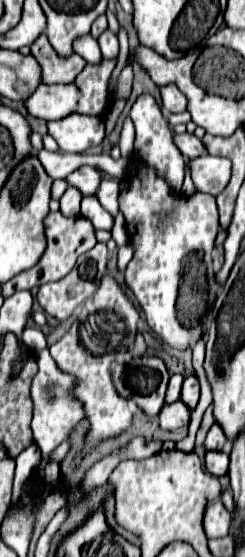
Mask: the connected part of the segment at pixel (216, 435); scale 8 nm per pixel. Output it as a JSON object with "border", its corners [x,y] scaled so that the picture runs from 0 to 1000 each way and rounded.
{"border":[[[869,761],[845,776],[845,786],[837,786],[837,804],[845,808],[902,808],[918,797],[910,790],[910,772],[894,768],[894,761]]]}

